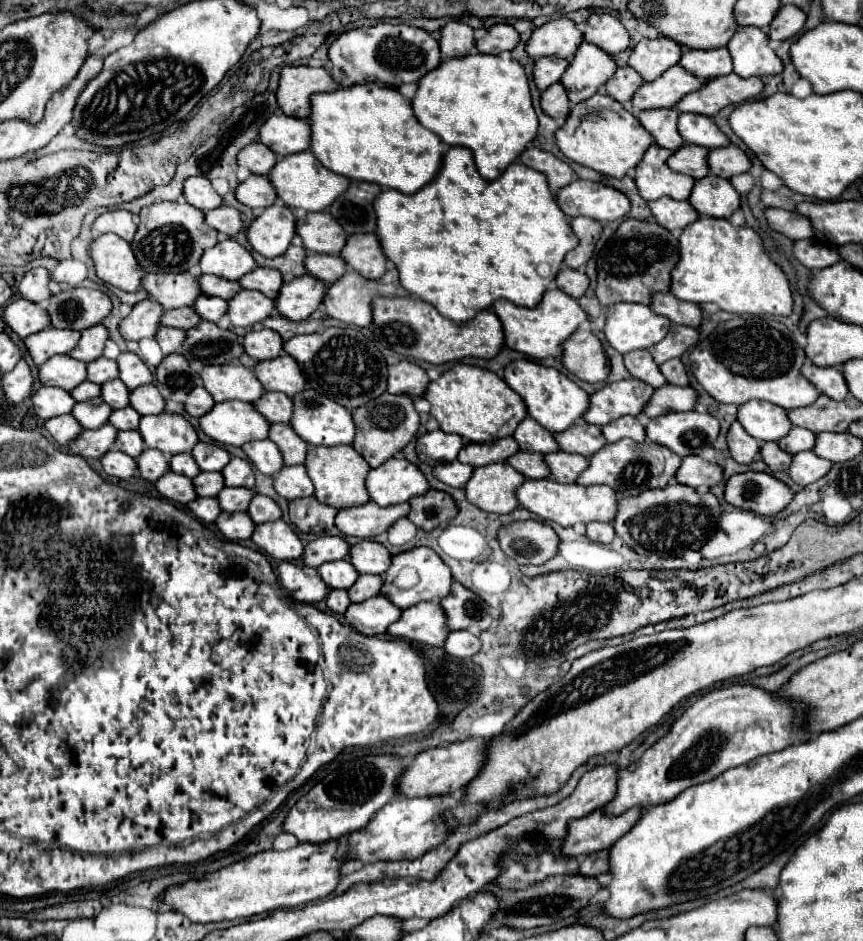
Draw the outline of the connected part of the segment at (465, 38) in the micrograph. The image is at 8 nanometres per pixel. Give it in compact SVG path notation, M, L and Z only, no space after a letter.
M451 20L443 28L443 36L441 36L439 44L441 44L441 58L467 56L475 50L473 28L469 24L459 22L459 20Z

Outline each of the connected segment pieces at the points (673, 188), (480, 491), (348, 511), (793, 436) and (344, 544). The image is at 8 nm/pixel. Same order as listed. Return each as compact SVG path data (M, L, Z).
M651 144L641 164L637 164L635 182L637 182L639 194L645 200L657 200L661 196L669 196L675 200L687 200L691 196L695 178L671 170L667 164L671 154L673 154L671 150Z
M501 462L485 468L475 468L465 490L469 502L479 506L481 510L495 514L511 514L515 508L519 508L515 492L525 480L527 478L513 466Z
M375 502L339 510L335 524L347 536L371 538L387 532L399 518L409 514L409 502L397 506L379 506Z
M793 426L791 432L779 440L779 446L789 452L789 454L797 454L797 452L803 452L803 450L813 450L815 446L815 434L801 428L801 426Z
M319 536L309 546L305 546L303 562L307 566L319 568L325 562L347 558L349 550L351 550L349 542L345 538L341 538L341 536Z

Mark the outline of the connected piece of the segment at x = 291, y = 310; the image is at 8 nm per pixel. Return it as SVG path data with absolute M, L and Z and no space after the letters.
M311 274L287 280L275 300L277 314L289 320L305 320L311 312L319 308L325 298L325 282L313 278Z

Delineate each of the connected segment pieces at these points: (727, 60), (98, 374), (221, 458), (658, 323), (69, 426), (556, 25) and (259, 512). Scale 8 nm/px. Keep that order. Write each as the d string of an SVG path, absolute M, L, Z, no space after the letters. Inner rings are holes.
M691 48L683 52L679 62L685 66L685 70L693 72L701 80L711 80L711 78L733 72L733 60L727 48L715 48L715 50L693 50Z
M101 356L101 358L97 358L97 360L87 364L87 380L91 380L91 382L105 384L105 382L115 380L115 378L119 378L117 360Z
M199 442L193 448L193 458L197 460L201 470L221 472L229 464L231 454L225 448L221 448L219 444L215 444L215 442Z
M619 302L615 314L607 316L605 336L617 352L627 354L659 344L669 328L671 322L665 316L655 314L649 306Z
M63 414L63 416L49 418L49 420L45 422L45 428L51 432L51 436L53 436L61 446L73 442L73 440L83 432L83 426L81 426L71 414Z
M559 18L533 30L531 40L527 42L527 54L535 60L543 56L569 60L581 42L583 32L575 26L575 22L569 18Z
M255 494L253 496L247 512L253 518L253 522L257 522L257 524L271 522L271 520L279 520L283 516L279 504L275 500L271 500L269 496L261 496L261 494Z

